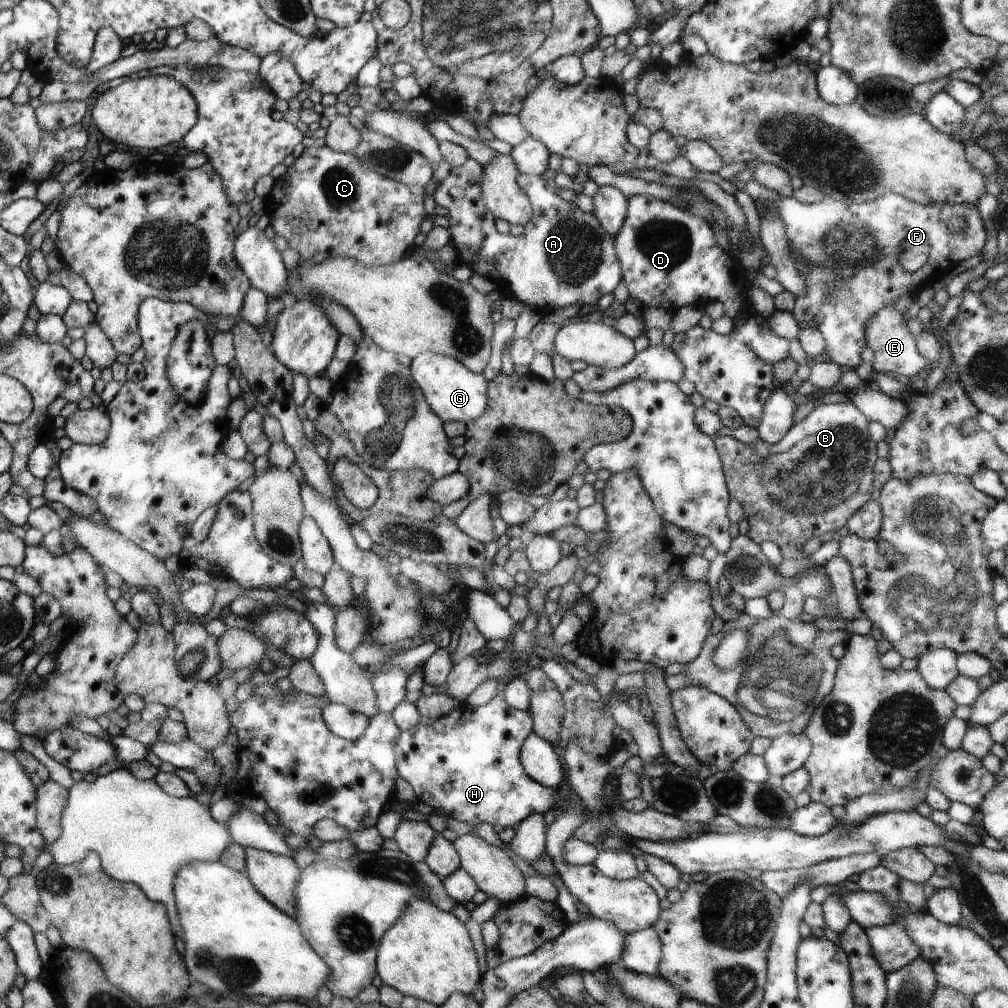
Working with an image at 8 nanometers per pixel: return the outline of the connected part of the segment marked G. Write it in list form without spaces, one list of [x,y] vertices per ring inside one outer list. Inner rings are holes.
[[[422,353],[411,359],[412,377],[421,388],[429,407],[443,422],[464,423],[479,419],[488,410],[489,381],[482,373],[473,373],[448,355]]]

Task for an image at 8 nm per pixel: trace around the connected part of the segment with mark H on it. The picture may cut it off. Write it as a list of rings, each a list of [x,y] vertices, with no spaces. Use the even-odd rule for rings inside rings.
[[[497,694],[490,702],[487,702],[481,707],[474,708],[464,702],[458,708],[449,712],[446,716],[439,716],[438,718],[421,717],[416,726],[410,730],[402,731],[397,738],[395,746],[395,756],[397,757],[397,771],[400,777],[405,778],[412,786],[415,795],[418,796],[418,801],[422,801],[438,811],[444,812],[447,816],[451,816],[456,820],[466,822],[470,826],[475,826],[479,822],[488,822],[492,824],[497,830],[503,830],[511,826],[516,827],[517,823],[521,823],[525,818],[533,814],[540,815],[554,815],[558,810],[558,806],[563,803],[563,791],[555,788],[547,787],[539,781],[535,781],[523,768],[521,763],[522,746],[526,739],[533,734],[533,718],[530,712],[514,708],[506,702],[505,698]]]

